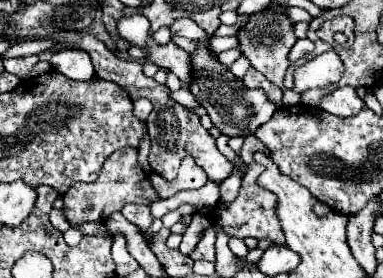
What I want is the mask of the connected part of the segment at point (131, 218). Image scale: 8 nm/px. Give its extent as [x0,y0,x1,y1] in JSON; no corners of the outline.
[121,205,153,231]

